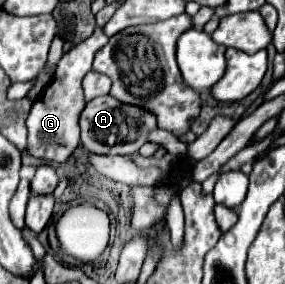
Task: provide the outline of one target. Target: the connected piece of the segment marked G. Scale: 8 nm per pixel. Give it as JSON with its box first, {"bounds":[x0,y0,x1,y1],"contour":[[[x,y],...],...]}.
{"bounds":[27,28,109,162],"contour":[[[95,28],[95,32],[77,44],[71,52],[67,52],[59,64],[55,80],[49,84],[49,88],[33,102],[29,116],[27,116],[27,152],[41,160],[55,160],[65,162],[71,152],[79,146],[79,114],[85,106],[85,96],[81,90],[83,76],[91,70],[95,54],[109,42],[109,36],[103,32],[103,28]]]}

